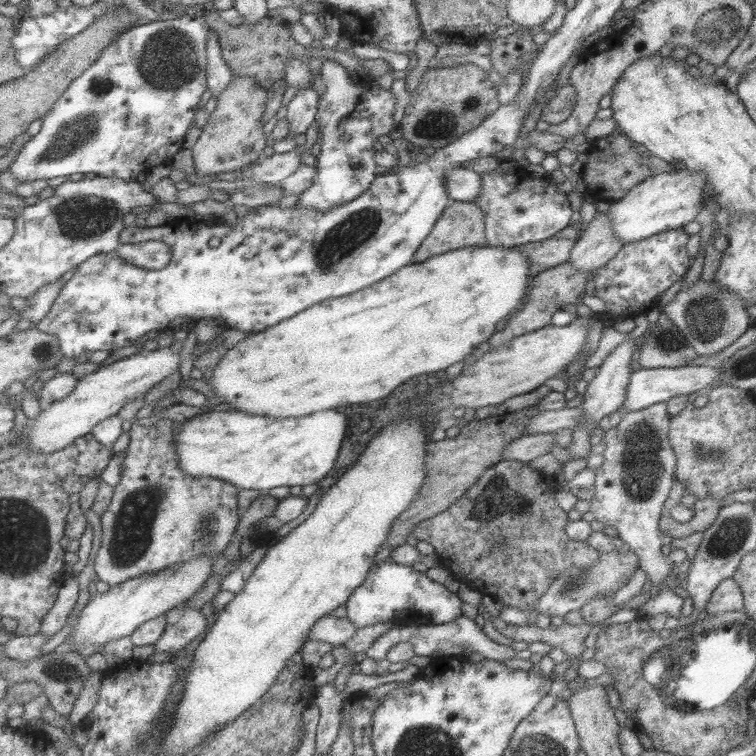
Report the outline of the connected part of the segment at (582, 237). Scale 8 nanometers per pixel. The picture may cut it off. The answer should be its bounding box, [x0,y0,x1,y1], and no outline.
[567,214,623,272]

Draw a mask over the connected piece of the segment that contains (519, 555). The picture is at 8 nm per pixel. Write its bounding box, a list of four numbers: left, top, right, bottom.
[412,460,599,613]

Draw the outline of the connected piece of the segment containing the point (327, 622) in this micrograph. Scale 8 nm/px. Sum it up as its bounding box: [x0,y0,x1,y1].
[309,613,358,646]

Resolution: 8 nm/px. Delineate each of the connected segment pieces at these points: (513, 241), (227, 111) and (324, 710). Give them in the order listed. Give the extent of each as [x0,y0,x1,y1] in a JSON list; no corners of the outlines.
[[473,171,576,246],[192,76,269,176],[313,684,346,754]]

